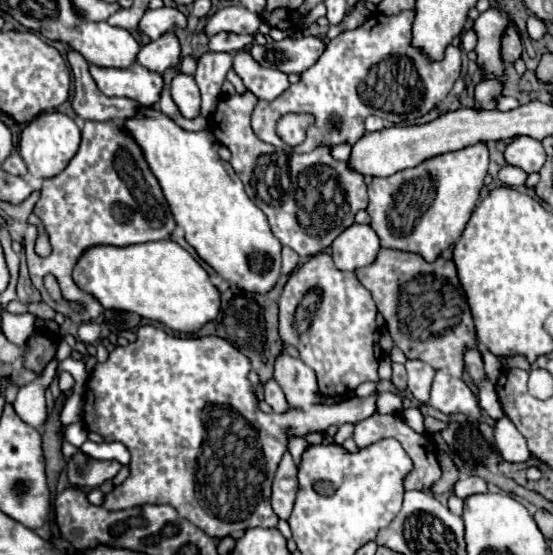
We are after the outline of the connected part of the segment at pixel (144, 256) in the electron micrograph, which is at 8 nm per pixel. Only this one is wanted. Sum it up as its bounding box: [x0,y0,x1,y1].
[73,241,221,333]

